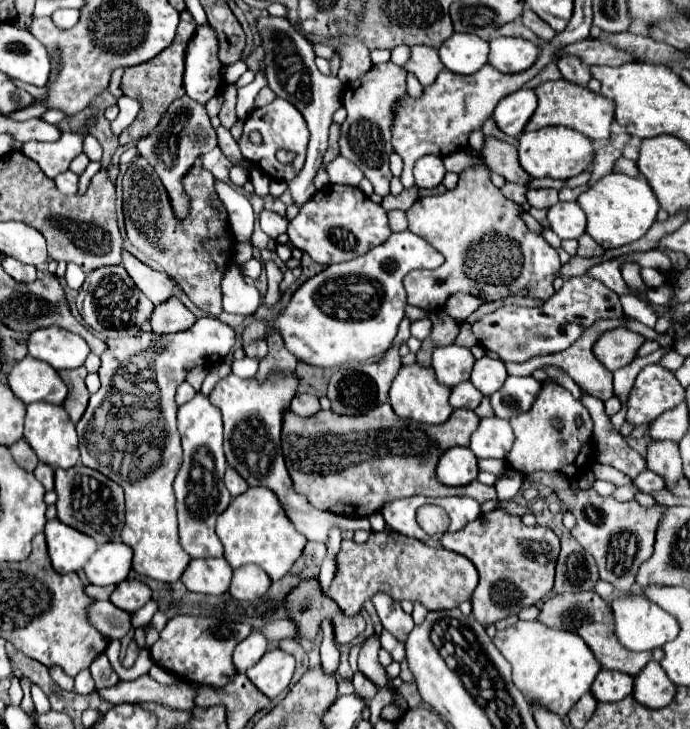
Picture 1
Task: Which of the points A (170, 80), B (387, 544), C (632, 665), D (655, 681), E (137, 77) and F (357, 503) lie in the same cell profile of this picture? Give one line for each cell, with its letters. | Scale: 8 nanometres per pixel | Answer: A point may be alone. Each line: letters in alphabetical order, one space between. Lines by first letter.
A E
B
C
D
F

